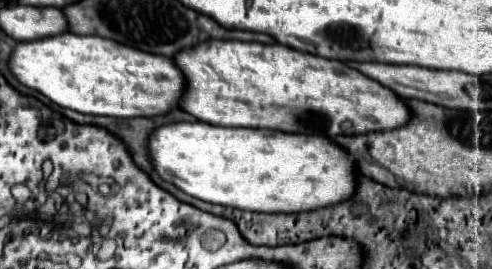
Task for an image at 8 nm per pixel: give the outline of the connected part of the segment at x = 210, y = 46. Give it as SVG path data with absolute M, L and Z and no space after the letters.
M205 42L205 46L195 46L193 50L185 50L185 54L175 56L175 64L181 68L187 80L185 94L181 98L181 110L193 114L199 120L205 120L215 126L237 126L237 128L269 128L269 130L281 130L281 132L293 132L293 134L321 134L321 136L353 136L353 134L369 134L369 132L379 132L379 130L395 130L405 126L411 120L411 110L407 104L387 86L377 84L373 78L365 76L349 68L347 64L339 60L329 60L321 56L313 56L307 52L299 52L293 48L287 48L283 44L255 44L255 42Z

